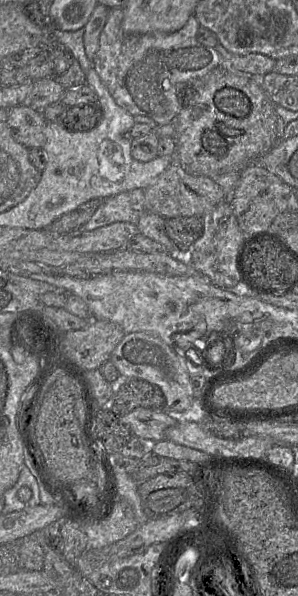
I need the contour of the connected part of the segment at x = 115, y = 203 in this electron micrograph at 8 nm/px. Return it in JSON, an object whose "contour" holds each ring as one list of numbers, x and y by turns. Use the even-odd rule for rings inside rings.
{"contour":[[122,192,103,200,82,230,92,231,115,222,130,222,137,225,139,214,131,207,130,192]]}

